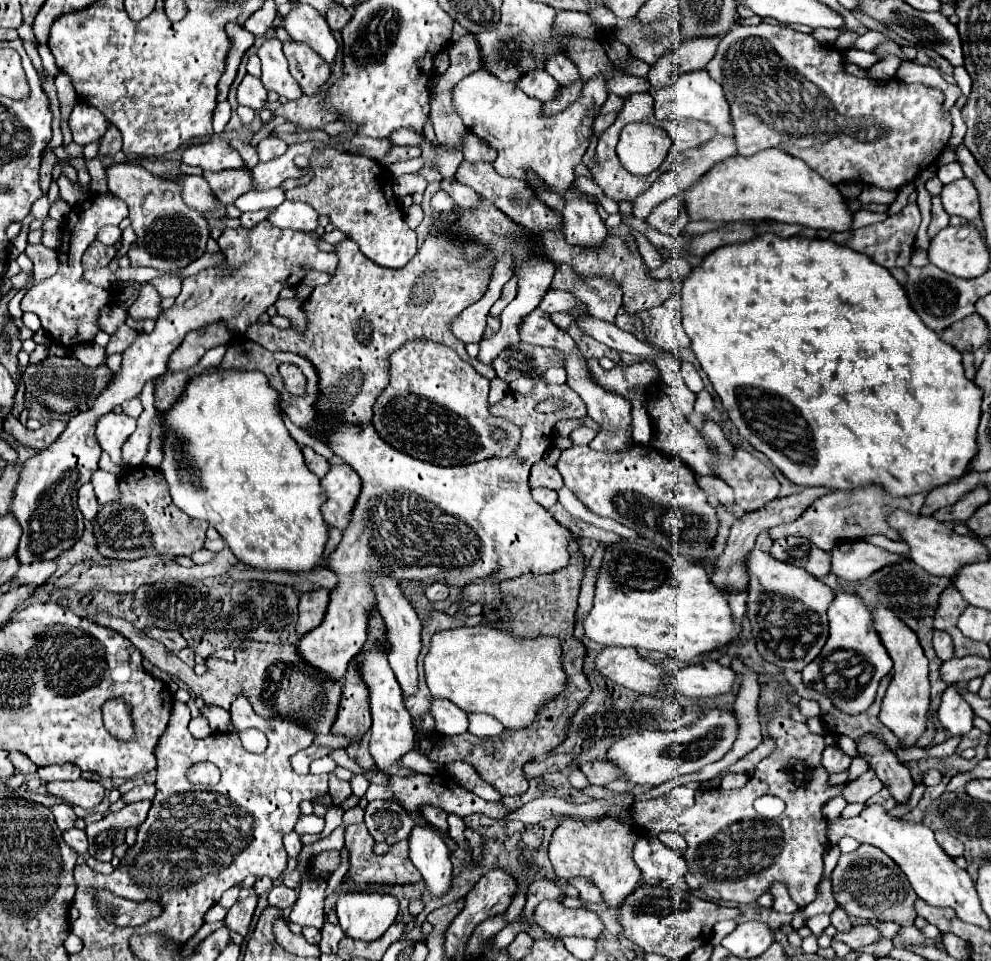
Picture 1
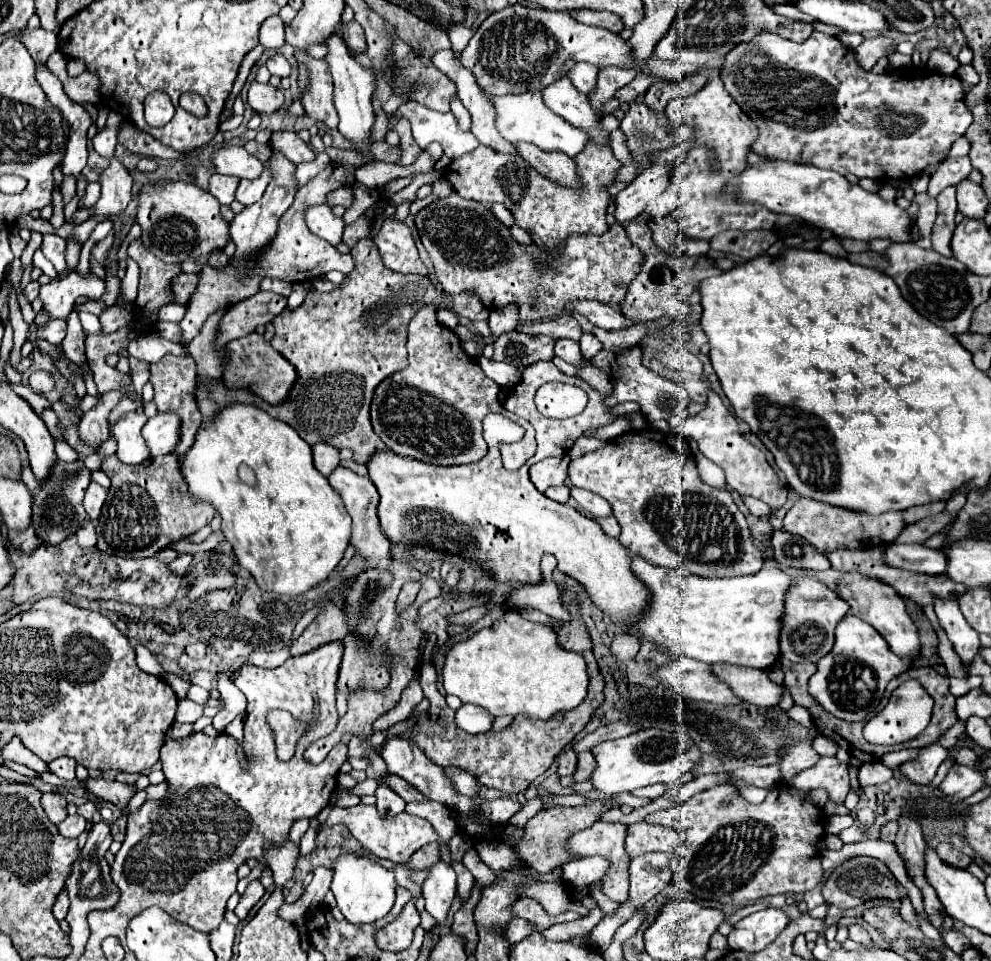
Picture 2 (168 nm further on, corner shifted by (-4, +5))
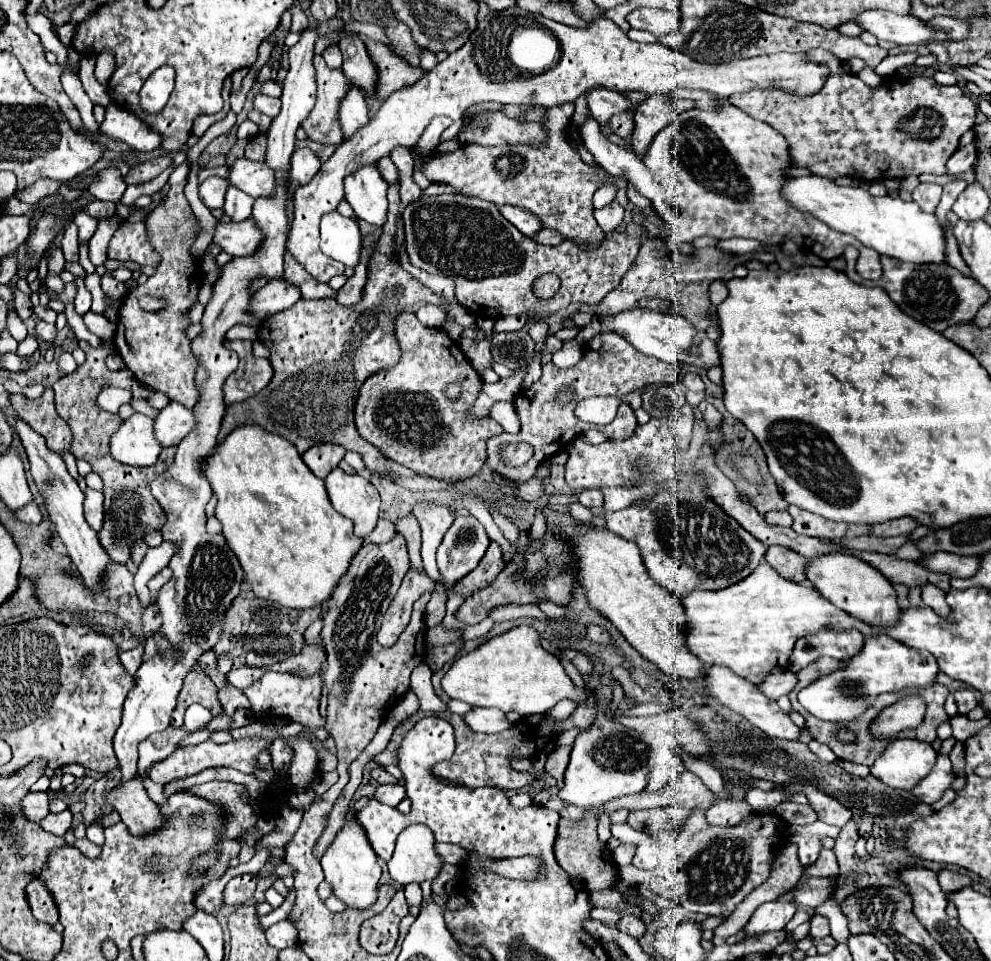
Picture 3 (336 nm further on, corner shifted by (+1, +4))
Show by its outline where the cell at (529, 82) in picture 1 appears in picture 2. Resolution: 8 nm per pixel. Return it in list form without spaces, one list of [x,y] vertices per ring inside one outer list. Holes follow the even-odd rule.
[[[561,77],[553,85],[547,85],[543,91],[543,101],[553,113],[561,115],[565,121],[577,125],[579,129],[585,129],[591,139],[603,141],[607,137],[607,133],[601,129],[601,119],[597,119],[591,111],[587,97],[579,93],[567,77]]]

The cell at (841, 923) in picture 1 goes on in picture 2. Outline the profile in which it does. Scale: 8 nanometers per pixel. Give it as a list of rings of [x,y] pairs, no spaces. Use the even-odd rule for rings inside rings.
[[[853,923],[853,925],[849,925],[849,937],[851,937],[853,941],[857,941],[857,943],[863,943],[863,945],[871,941],[871,937],[869,937],[867,929],[865,929],[863,925],[859,925],[859,923]]]

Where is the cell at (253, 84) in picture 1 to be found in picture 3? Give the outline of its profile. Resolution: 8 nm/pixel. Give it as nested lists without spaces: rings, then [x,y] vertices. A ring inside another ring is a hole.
[[[258,94],[254,98],[254,108],[270,118],[274,118],[278,112],[280,112],[280,100],[278,98],[270,98],[266,94]]]

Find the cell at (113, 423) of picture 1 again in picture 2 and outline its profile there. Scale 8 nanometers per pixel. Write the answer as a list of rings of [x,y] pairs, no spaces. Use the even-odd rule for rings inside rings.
[[[137,409],[121,415],[111,427],[111,435],[117,441],[117,457],[127,465],[139,465],[141,461],[149,459],[149,449],[141,437],[141,427],[145,421],[145,413]]]

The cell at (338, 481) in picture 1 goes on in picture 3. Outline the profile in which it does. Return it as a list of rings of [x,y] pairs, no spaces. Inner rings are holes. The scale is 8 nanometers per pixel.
[[[334,468],[326,478],[326,492],[332,506],[354,522],[356,536],[366,536],[378,522],[378,490],[362,476]]]

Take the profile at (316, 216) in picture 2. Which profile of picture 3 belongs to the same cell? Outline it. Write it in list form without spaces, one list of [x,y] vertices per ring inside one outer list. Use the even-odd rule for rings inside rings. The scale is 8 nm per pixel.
[[[330,212],[320,222],[322,252],[346,266],[358,266],[362,254],[362,232],[356,220]]]

